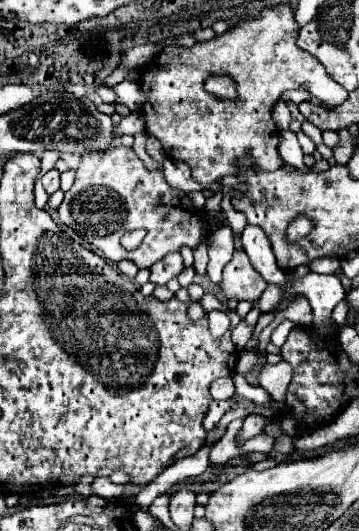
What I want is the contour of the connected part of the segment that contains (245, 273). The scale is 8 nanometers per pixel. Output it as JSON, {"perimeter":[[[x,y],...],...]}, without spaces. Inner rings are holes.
{"perimeter":[[[235,251],[233,259],[223,269],[223,281],[221,291],[223,295],[237,297],[239,301],[255,301],[259,299],[261,291],[265,291],[267,283],[263,277],[255,271],[255,267],[249,263],[249,257],[245,251]]]}

